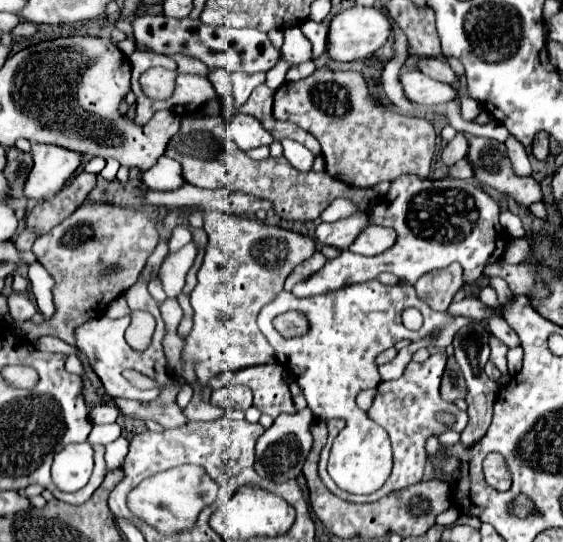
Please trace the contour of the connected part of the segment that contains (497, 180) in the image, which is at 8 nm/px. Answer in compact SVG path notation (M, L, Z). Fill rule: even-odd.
M473 136L469 140L469 152L467 152L467 160L473 168L473 176L477 182L481 182L483 186L489 186L497 192L503 192L511 198L515 198L515 202L523 204L523 206L531 206L535 202L543 202L543 192L541 192L541 186L539 182L533 178L533 176L517 176L513 172L513 166L511 166L511 160L507 158L507 148L503 142L497 142L497 140L491 140L491 138L481 138L481 136Z

